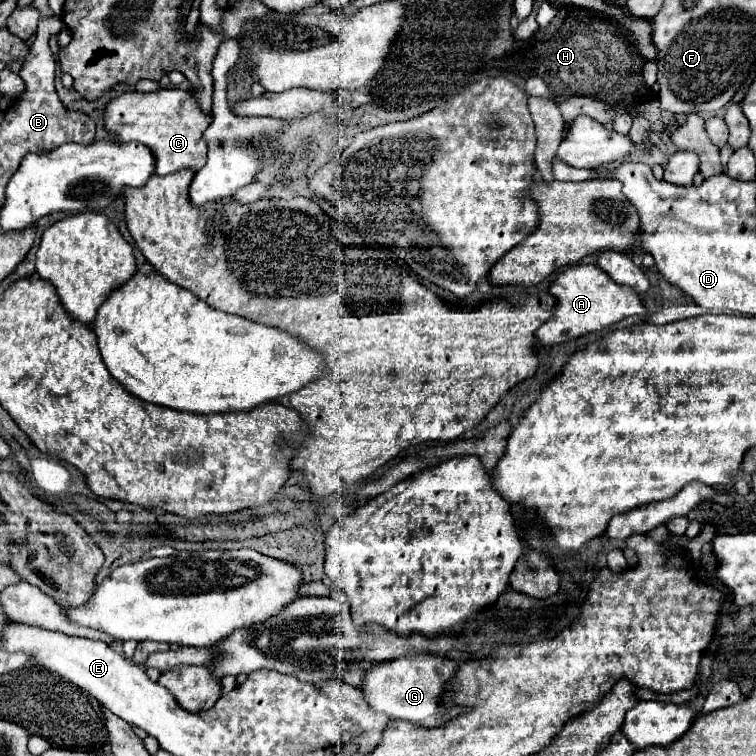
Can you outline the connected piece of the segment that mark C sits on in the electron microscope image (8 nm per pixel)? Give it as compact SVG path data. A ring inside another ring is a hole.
M164 88L150 94L126 92L118 98L110 100L104 112L106 130L116 136L120 142L142 142L156 154L156 174L166 176L184 168L200 170L206 162L208 144L204 140L204 130L212 122L212 114L204 112L196 100L192 90L188 88Z

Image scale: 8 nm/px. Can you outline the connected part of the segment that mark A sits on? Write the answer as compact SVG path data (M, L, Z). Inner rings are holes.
M574 264L566 268L550 286L550 294L556 298L554 314L536 330L536 344L542 346L562 344L612 326L626 316L644 316L648 312L640 302L640 296L630 286L616 284L604 270L594 264Z

